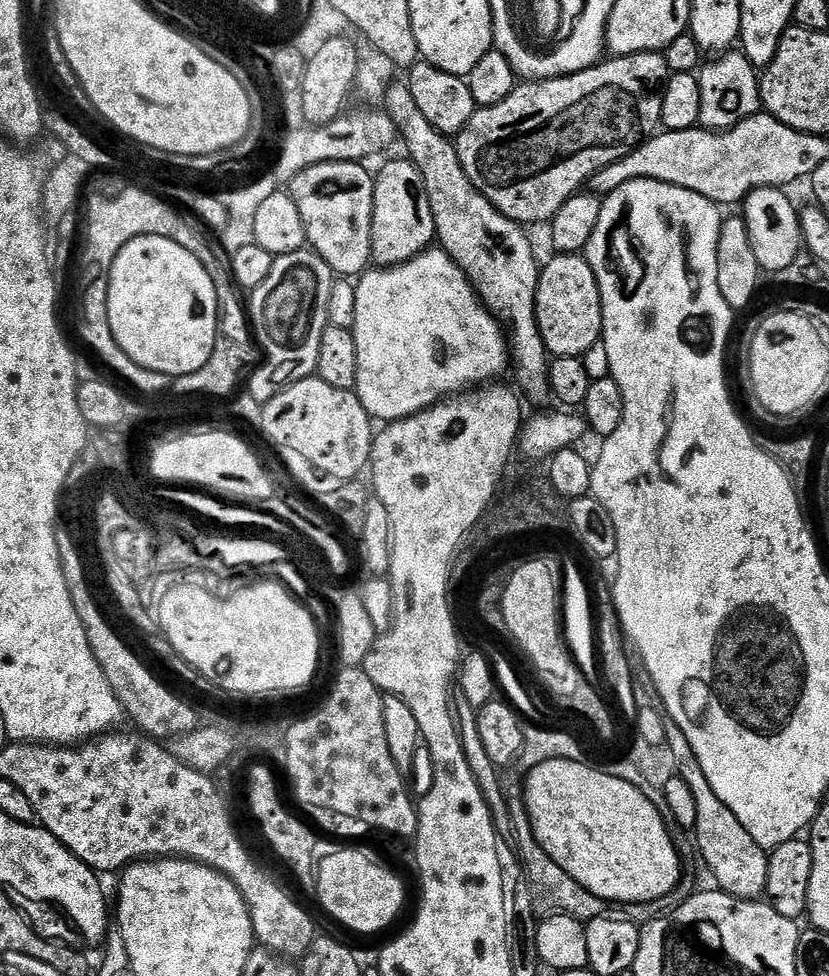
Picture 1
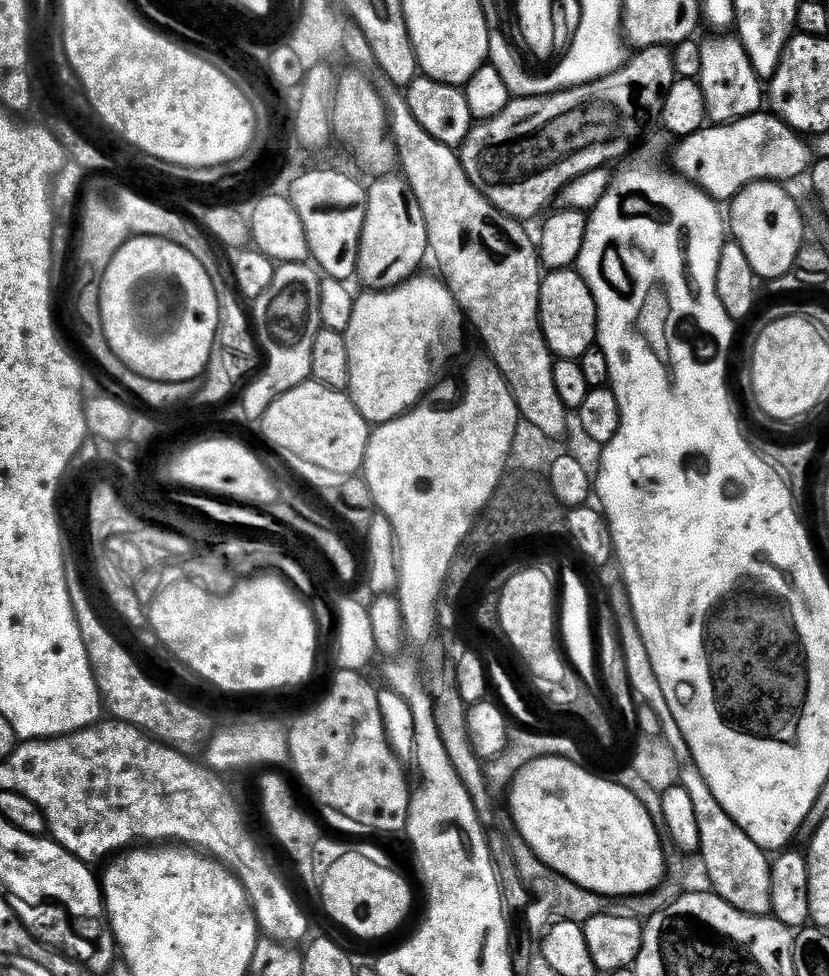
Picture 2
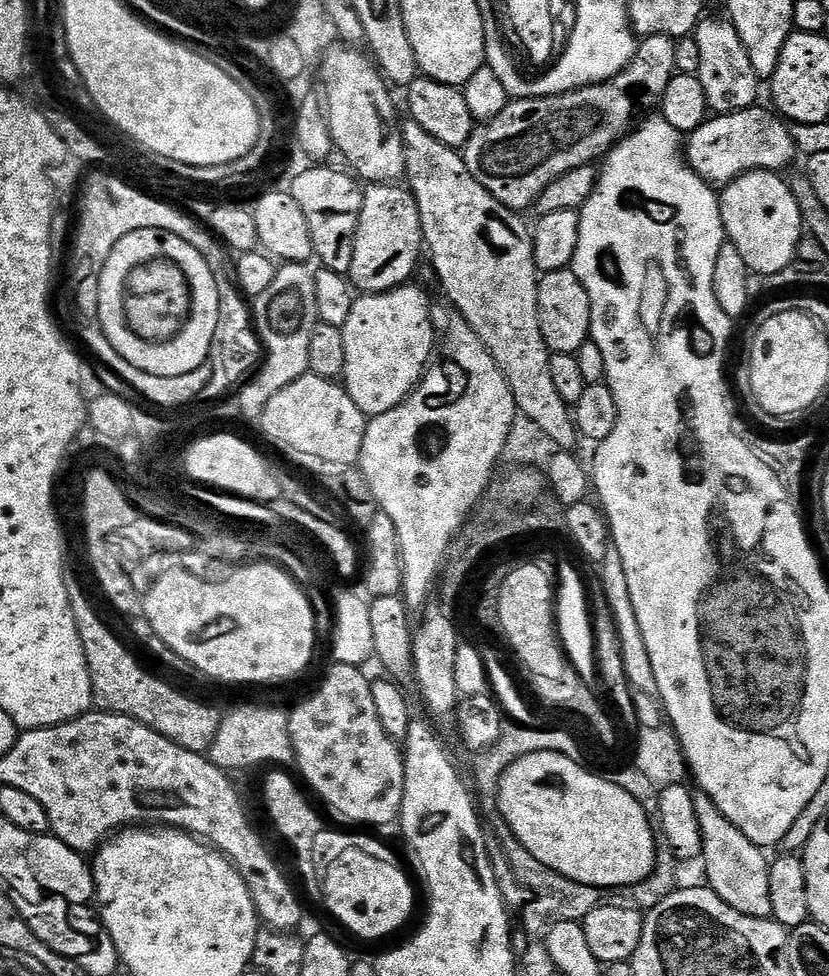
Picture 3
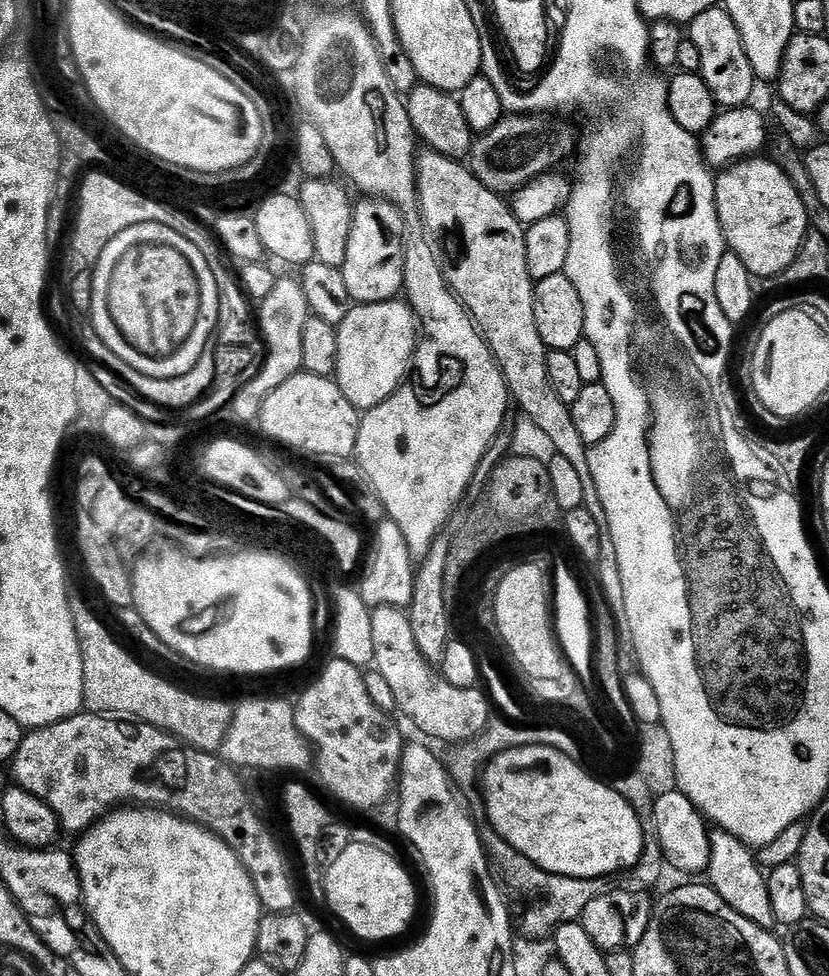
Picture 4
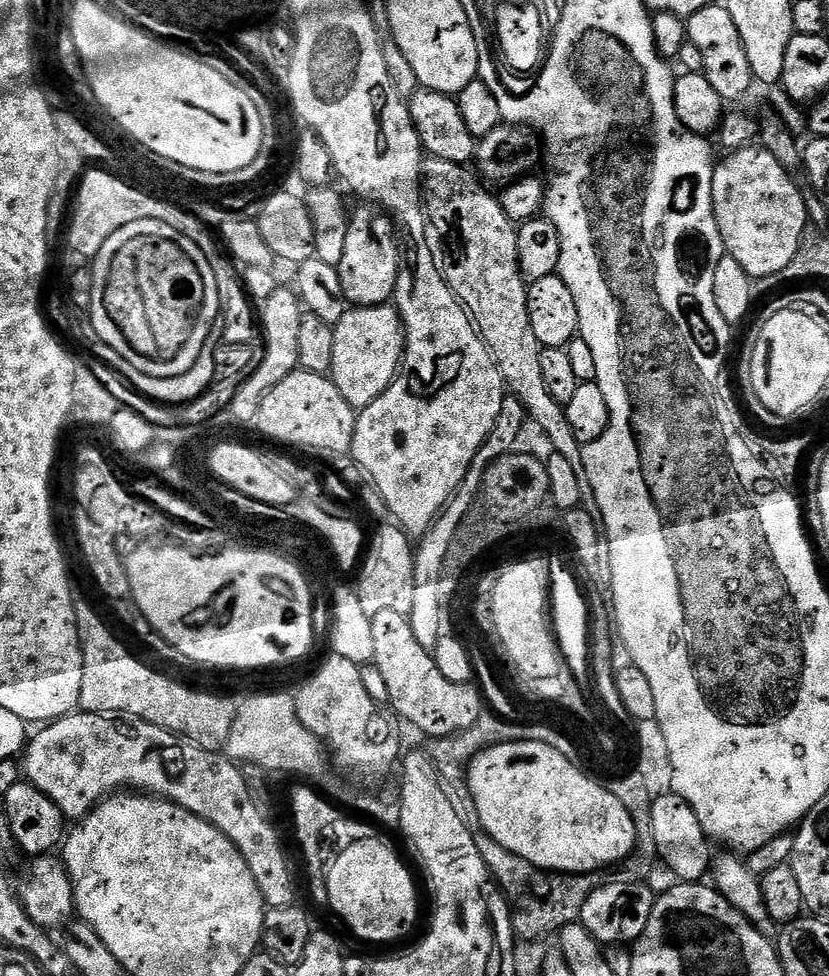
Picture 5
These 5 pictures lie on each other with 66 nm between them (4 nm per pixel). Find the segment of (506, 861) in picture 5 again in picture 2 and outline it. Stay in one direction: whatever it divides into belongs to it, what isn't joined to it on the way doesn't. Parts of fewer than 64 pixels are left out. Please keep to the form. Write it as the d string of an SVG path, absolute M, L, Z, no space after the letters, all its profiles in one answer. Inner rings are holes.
M511 827L509 832L510 854L513 855L513 862L517 866L518 874L530 897L530 903L526 908L526 914L528 914L526 925L531 933L543 933L558 922L574 922L584 925L590 918L598 918L602 914L614 914L618 918L629 916L630 908L624 905L627 903L623 899L599 896L570 882L570 878L550 870L550 866L546 866L546 862L542 862L542 858L538 858L538 854L534 854L534 850L530 850L530 846L524 841L516 827Z

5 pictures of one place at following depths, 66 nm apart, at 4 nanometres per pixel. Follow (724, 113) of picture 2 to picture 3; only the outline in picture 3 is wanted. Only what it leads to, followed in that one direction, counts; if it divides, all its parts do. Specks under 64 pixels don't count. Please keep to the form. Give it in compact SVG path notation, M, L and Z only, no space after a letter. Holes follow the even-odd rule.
M704 18L696 25L695 40L700 50L700 66L697 73L702 82L706 102L713 113L729 113L751 108L757 103L760 77L750 62L749 54L741 42L737 28L729 19Z

